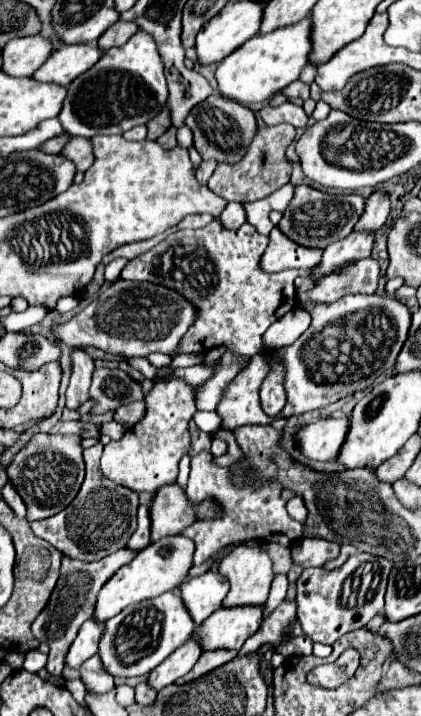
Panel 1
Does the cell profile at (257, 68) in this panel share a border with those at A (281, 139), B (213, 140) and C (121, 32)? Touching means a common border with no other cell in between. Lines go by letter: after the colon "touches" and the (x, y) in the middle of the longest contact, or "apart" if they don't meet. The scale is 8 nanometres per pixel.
A: apart
B: touches (229, 99)
C: apart

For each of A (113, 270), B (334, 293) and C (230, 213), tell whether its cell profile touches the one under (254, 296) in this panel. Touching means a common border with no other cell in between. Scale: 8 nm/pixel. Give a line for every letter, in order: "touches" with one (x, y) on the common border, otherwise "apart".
A: touches (122, 269)
B: touches (295, 300)
C: touches (230, 227)

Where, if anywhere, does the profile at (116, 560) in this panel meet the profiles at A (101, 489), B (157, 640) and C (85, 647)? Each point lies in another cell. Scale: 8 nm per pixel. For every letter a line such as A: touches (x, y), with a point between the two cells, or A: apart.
A: touches (96, 559)
B: apart
C: touches (75, 638)

